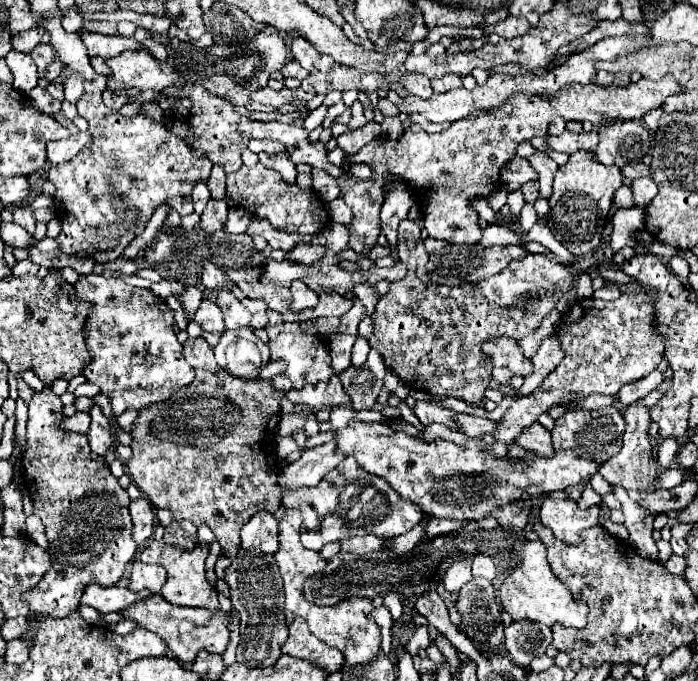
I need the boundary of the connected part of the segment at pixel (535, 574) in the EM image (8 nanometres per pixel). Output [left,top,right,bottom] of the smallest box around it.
[500,541,588,627]

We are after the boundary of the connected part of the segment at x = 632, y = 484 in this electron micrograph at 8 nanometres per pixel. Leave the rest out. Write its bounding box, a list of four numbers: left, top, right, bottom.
[600,401,658,491]

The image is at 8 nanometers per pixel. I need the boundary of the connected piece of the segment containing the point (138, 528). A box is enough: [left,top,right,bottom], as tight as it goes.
[130,497,154,547]

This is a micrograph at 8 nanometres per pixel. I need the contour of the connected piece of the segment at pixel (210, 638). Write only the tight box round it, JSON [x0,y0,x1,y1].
[124,595,232,663]

